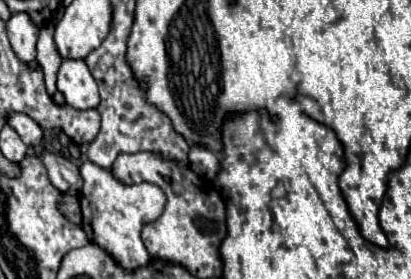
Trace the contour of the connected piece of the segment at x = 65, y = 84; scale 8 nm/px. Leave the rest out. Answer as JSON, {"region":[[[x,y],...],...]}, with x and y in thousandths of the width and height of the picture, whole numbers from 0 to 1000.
{"region":[[[151,219],[136,305],[161,369],[190,398],[234,391],[243,369],[238,305],[204,219]]]}

